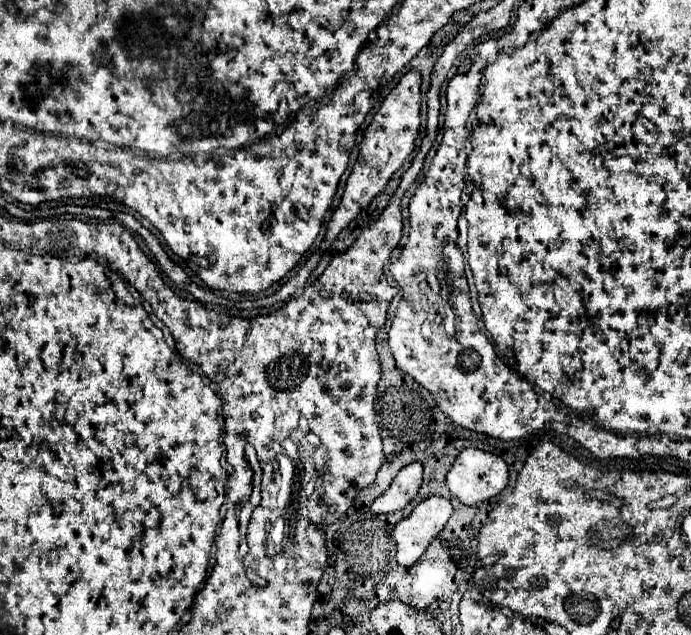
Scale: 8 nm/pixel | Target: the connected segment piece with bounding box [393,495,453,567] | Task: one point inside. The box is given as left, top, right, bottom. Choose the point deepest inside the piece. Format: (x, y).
(413, 533)

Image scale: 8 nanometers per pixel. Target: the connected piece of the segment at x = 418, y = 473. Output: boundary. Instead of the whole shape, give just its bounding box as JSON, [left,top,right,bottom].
[371,463,423,513]

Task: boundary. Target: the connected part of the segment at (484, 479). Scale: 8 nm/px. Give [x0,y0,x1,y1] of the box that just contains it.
[447,447,509,507]

